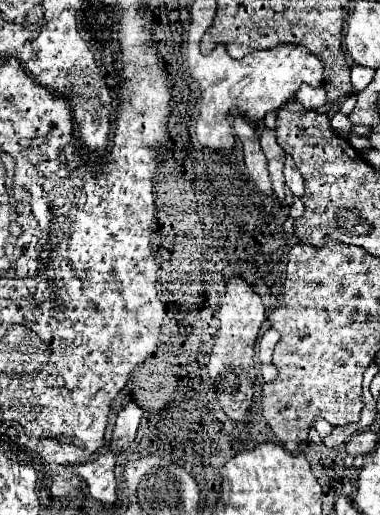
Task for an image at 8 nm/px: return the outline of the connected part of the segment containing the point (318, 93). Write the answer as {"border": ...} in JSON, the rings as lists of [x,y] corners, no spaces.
{"border":[[[303,85],[297,91],[297,101],[305,107],[305,109],[317,109],[325,103],[325,89],[323,87],[309,87]]]}

